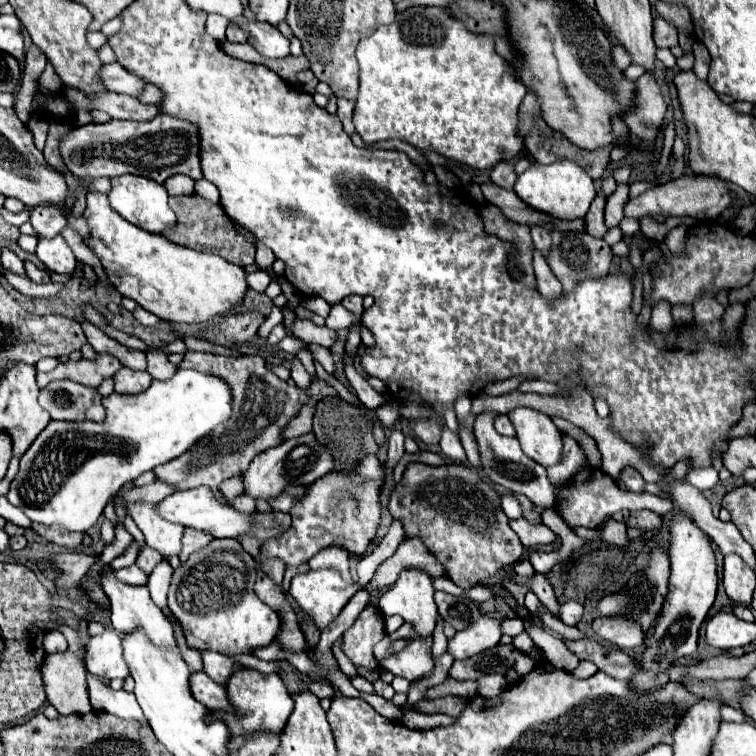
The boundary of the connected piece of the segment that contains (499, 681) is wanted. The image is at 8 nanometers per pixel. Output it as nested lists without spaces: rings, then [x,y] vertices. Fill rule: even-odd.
[[[497,672],[485,674],[477,680],[477,683],[478,694],[485,698],[498,696],[508,686],[505,676]]]

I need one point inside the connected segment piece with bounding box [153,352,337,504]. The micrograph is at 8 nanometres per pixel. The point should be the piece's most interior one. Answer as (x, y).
(263, 405)

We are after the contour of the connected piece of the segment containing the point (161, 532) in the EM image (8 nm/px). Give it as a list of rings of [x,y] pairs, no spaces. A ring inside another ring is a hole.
[[[131,504],[127,510],[133,516],[139,530],[143,532],[147,546],[155,548],[163,558],[181,554],[183,526],[157,516],[155,504]]]

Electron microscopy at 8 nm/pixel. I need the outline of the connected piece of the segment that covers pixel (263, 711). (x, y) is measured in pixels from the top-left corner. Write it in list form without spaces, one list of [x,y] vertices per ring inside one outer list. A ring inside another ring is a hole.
[[[243,670],[243,672],[237,672],[229,678],[225,690],[229,696],[231,710],[215,710],[205,720],[207,722],[223,720],[229,728],[231,738],[241,736],[241,734],[249,734],[249,732],[279,734],[285,728],[287,718],[293,710],[293,700],[277,674],[261,674],[257,670]]]

